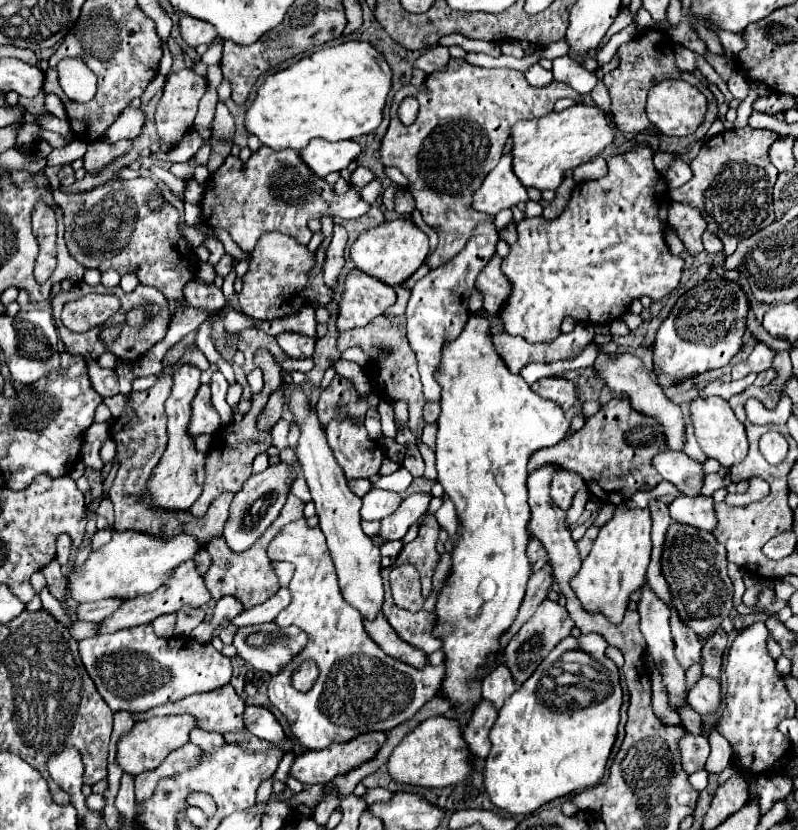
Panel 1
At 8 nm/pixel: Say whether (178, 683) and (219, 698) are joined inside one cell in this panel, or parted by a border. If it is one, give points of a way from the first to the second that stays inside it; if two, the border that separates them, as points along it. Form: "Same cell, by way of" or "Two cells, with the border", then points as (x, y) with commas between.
Two cells, with the border (149, 710), (160, 705), (181, 701), (184, 697), (189, 697), (194, 693), (210, 692), (212, 689), (220, 689), (220, 687), (230, 684)

